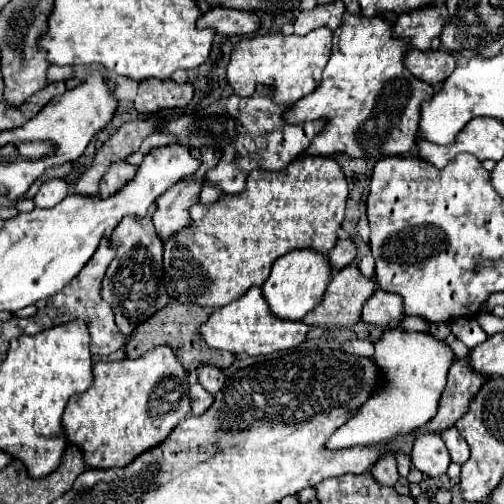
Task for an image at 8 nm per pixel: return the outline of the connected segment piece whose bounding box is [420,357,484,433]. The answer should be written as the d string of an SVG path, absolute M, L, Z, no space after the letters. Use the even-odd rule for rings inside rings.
M464 357L458 359L458 363L454 363L452 371L448 373L448 385L442 393L438 413L434 415L432 423L428 423L428 427L420 429L420 433L444 431L446 427L454 425L466 413L472 395L482 387L482 383L484 375L476 375L476 371L464 363Z

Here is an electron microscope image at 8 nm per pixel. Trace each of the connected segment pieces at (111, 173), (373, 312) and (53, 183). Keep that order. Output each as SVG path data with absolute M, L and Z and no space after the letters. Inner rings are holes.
M126 159L114 161L108 171L104 173L104 177L100 179L100 195L108 197L112 193L116 193L124 183L128 183L128 179L136 173L136 167L130 165Z
M378 289L372 299L364 305L362 321L380 325L380 327L396 327L404 319L404 307L402 299L396 293L388 293Z
M48 179L40 185L38 193L34 195L36 207L54 207L68 195L68 183L64 179Z

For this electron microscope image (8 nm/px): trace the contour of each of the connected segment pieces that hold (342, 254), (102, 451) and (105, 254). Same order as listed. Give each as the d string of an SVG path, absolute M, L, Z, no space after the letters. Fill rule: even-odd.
M338 239L334 249L328 253L328 261L334 271L346 267L356 257L356 245L352 239Z
M168 345L156 347L138 359L100 361L94 365L94 383L84 393L70 397L62 423L68 429L68 439L84 451L84 459L92 469L124 467L144 449L154 447L178 425L180 419L190 415L190 385L188 371L180 365L174 351Z
M102 239L100 247L92 255L92 259L84 265L84 269L80 271L80 275L76 275L76 279L72 279L72 283L68 283L66 293L60 293L60 295L54 295L52 299L48 299L46 301L46 307L40 309L34 315L34 323L40 323L42 329L46 329L46 327L54 327L54 325L64 323L64 321L80 319L90 329L90 337L92 337L90 339L90 351L94 355L108 357L110 353L118 351L124 345L124 335L120 335L120 329L114 323L114 315L112 315L112 309L108 307L108 303L104 303L100 299L100 279L104 277L104 271L106 271L108 263L114 257L116 257L114 247L110 247L110 241L108 239Z

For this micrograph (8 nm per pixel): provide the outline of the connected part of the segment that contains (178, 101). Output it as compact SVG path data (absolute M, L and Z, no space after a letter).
M146 79L140 81L134 107L138 113L156 113L162 109L182 109L192 101L194 87L190 83L174 83L170 79Z

